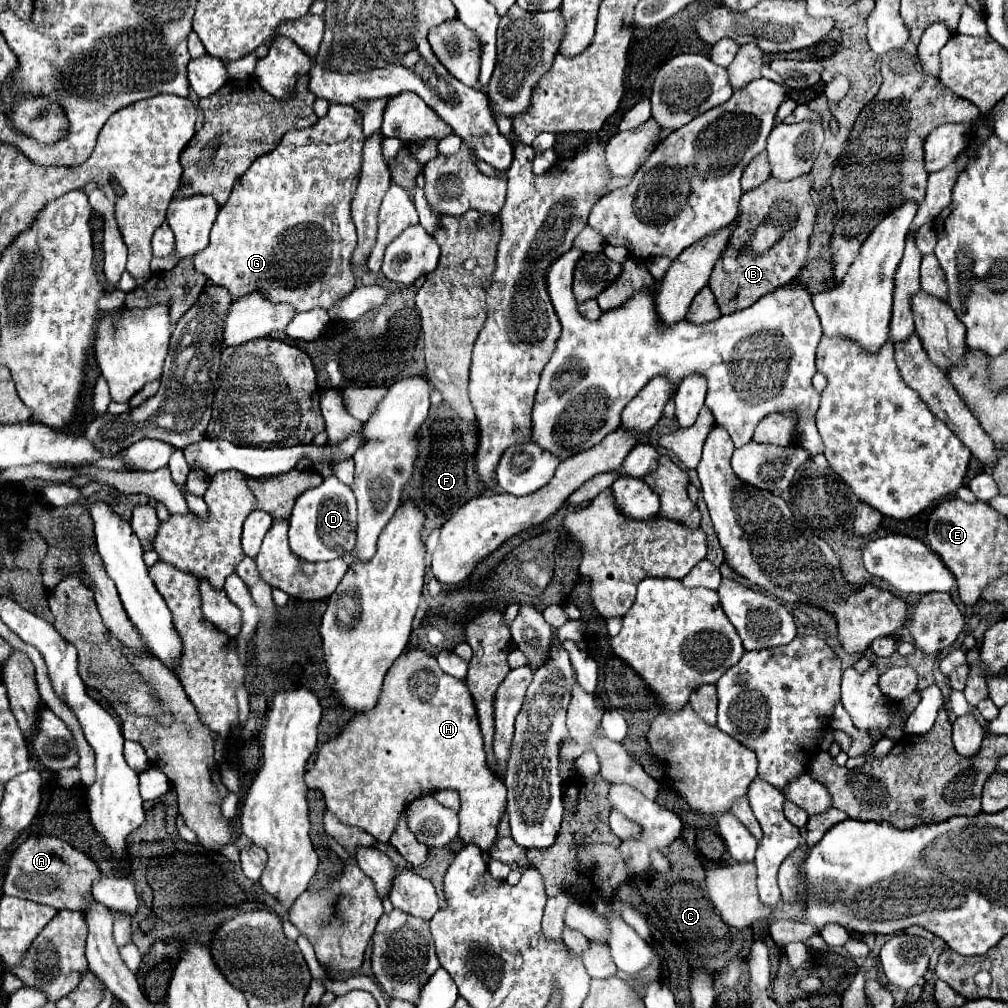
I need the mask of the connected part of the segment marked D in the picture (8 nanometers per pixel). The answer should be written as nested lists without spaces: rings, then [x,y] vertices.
[[[329,476],[323,480],[321,486],[311,488],[297,498],[293,514],[289,518],[289,546],[297,558],[307,562],[335,560],[339,556],[347,556],[355,546],[355,524],[357,506],[351,488],[339,482],[335,476]]]

